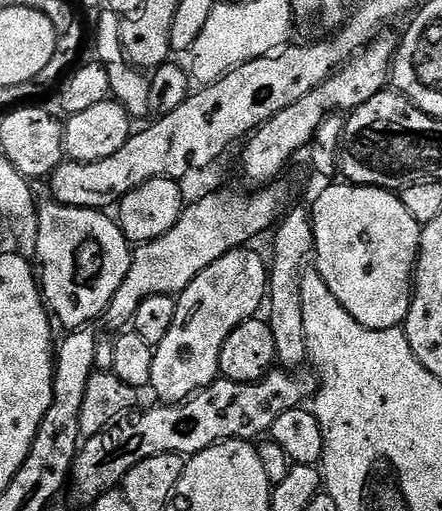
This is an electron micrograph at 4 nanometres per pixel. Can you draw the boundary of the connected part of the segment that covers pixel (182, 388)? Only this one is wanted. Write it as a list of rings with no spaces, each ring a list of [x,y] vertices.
[[[239,248],[220,256],[176,298],[176,320],[168,336],[160,340],[152,360],[149,389],[159,394],[163,403],[182,402],[197,390],[218,381],[220,348],[242,322],[255,317],[268,298],[268,262],[254,248]]]

